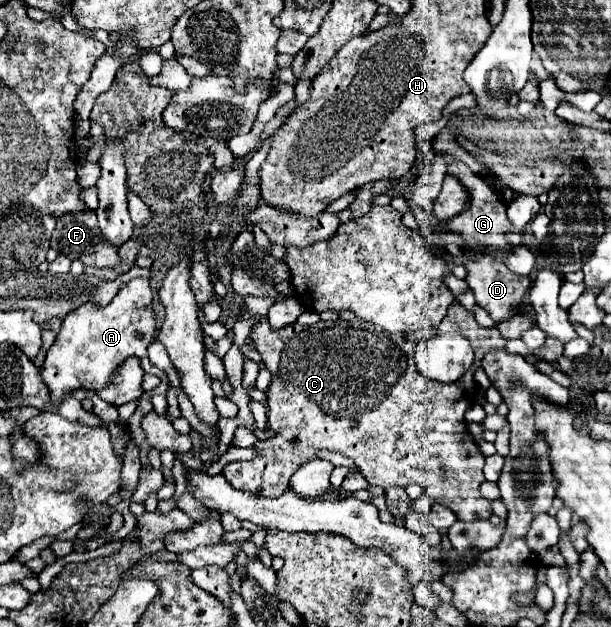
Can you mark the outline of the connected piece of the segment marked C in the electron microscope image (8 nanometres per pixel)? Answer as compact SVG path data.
M264 318L252 328L250 338L256 342L264 366L272 372L266 404L268 424L272 420L274 436L254 446L258 458L224 466L224 476L236 490L246 490L264 498L282 496L296 468L318 458L318 450L330 450L352 458L370 486L406 488L408 484L420 484L428 496L454 510L462 522L488 520L492 516L490 500L484 500L478 490L484 482L484 456L464 420L470 408L470 396L454 396L448 392L450 388L446 384L420 376L414 362L414 332L390 334L358 318L352 322L320 320L312 326L294 322L282 330L270 330Z

